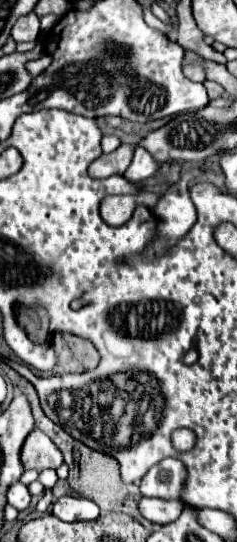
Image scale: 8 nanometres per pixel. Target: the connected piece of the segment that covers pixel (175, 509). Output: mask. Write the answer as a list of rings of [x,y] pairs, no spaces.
[[[142,499],[140,501],[140,513],[158,525],[166,525],[176,521],[176,517],[182,513],[182,505],[178,501],[166,501],[166,499]]]

